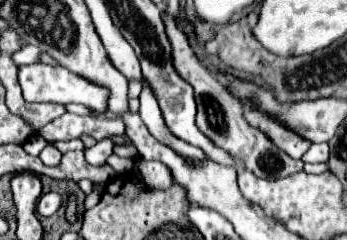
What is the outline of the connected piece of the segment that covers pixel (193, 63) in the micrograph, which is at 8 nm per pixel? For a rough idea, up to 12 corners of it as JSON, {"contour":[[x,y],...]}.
{"contour":[[163,16],[197,128],[259,178],[303,170],[243,118],[241,102]]}

